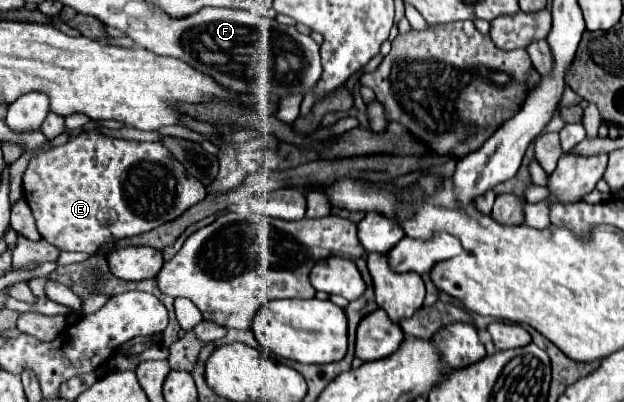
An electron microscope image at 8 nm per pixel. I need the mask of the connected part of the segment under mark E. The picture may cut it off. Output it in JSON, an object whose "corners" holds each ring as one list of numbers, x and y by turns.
{"corners":[[96,130,80,132,66,144,38,154,28,164,22,186,24,198,36,218,40,236,58,250,88,254,96,254,96,250,110,242,110,238,118,240,158,228,206,198,206,188,202,182,190,176,186,168,182,168,182,164,174,160,160,142,122,140,104,136]]}

